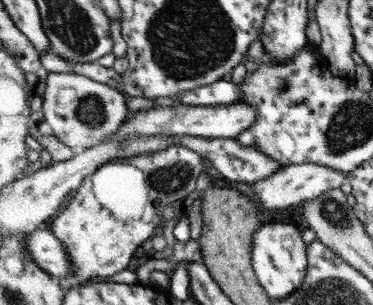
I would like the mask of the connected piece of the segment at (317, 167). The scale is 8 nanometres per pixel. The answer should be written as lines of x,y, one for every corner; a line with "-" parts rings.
315,163
292,164
284,166
279,172
273,173
269,178
257,180
251,189
257,196
257,202
268,210
285,210
291,206
302,206
305,201
317,198
328,190
341,188
348,181
348,175
343,171

